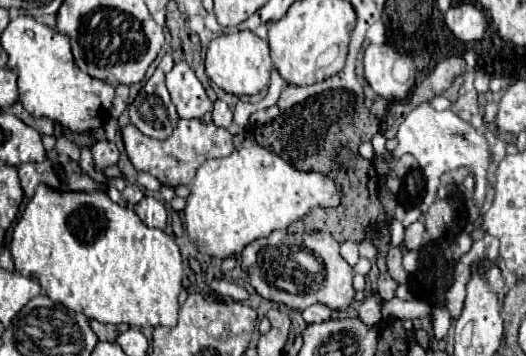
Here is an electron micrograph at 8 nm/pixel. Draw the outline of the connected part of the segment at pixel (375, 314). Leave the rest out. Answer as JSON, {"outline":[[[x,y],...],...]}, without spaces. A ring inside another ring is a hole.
{"outline":[[[368,295],[368,297],[362,301],[362,305],[360,305],[360,309],[358,309],[358,317],[360,317],[366,325],[376,325],[376,323],[382,319],[380,305],[378,305],[378,301],[376,301],[374,295]]]}

